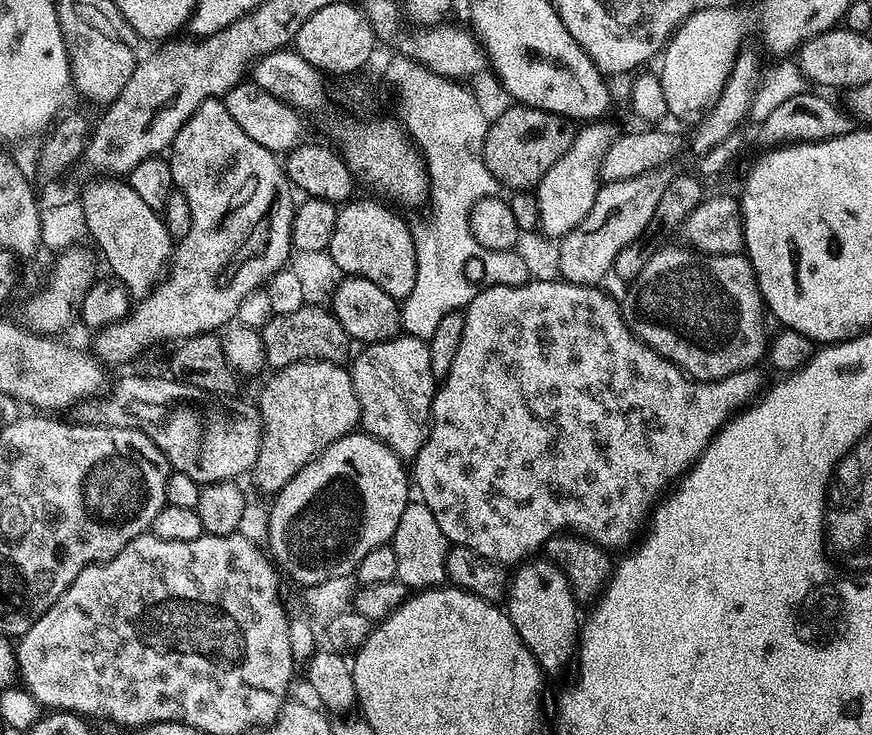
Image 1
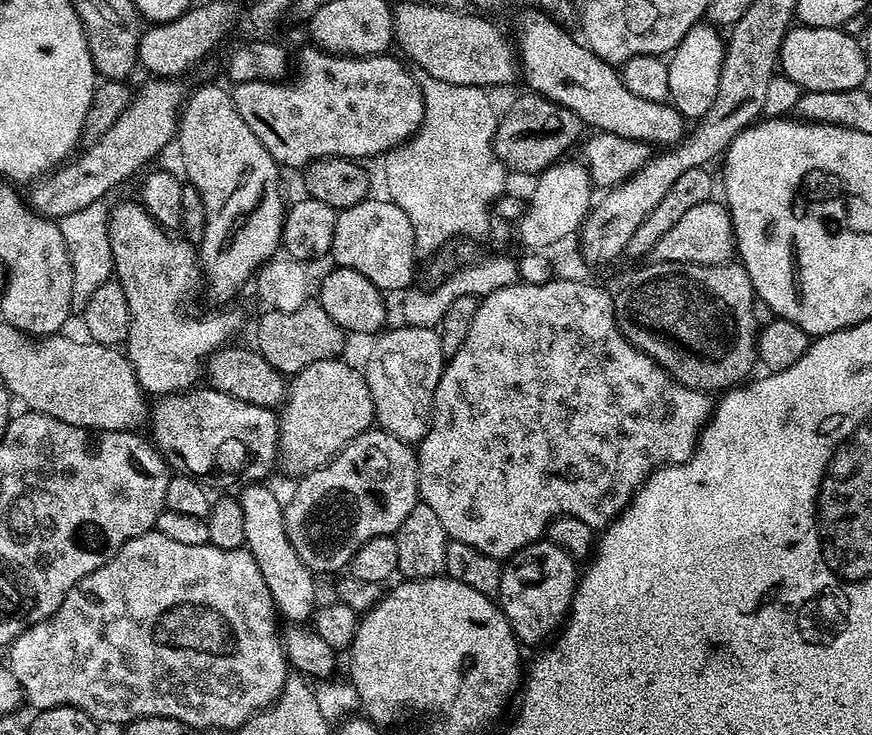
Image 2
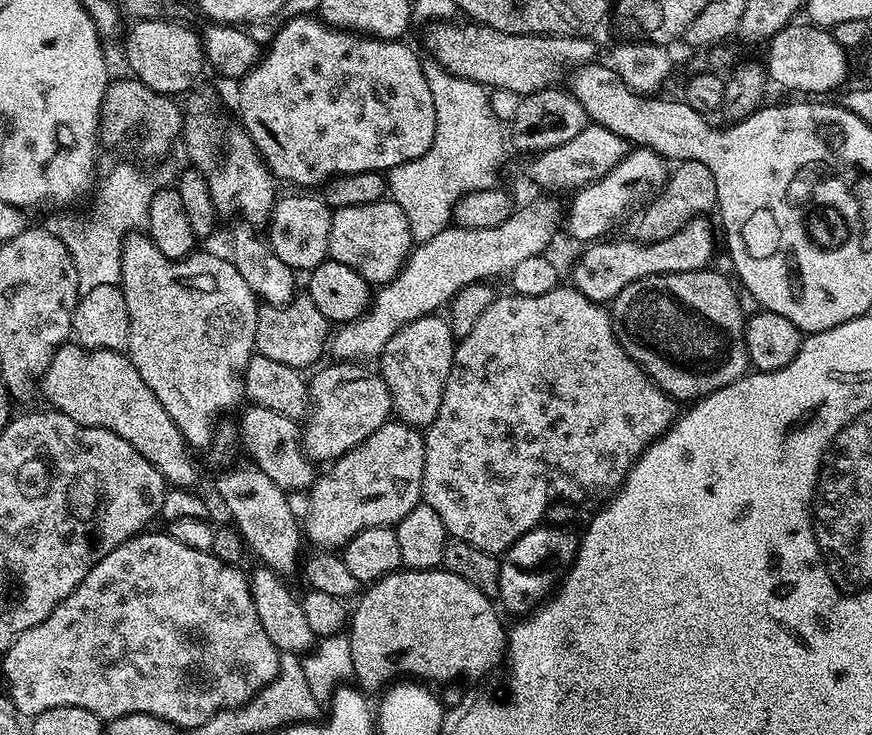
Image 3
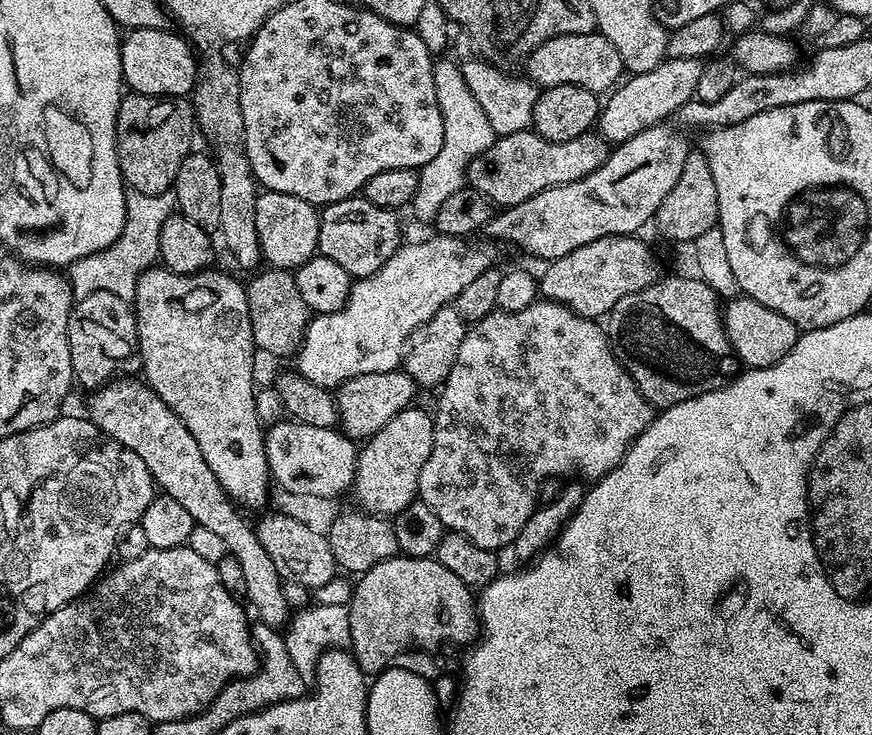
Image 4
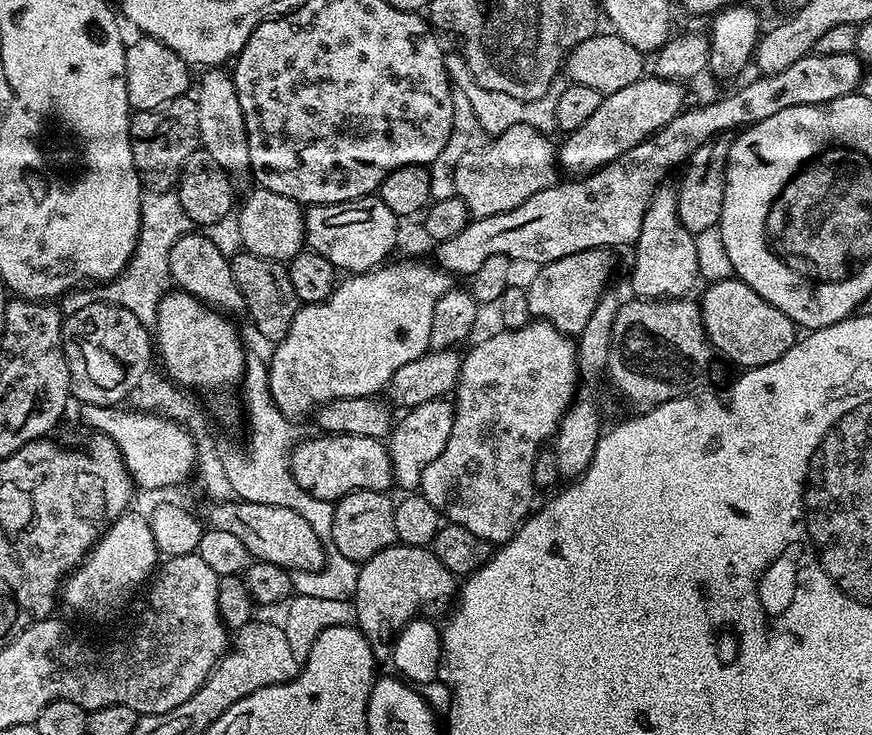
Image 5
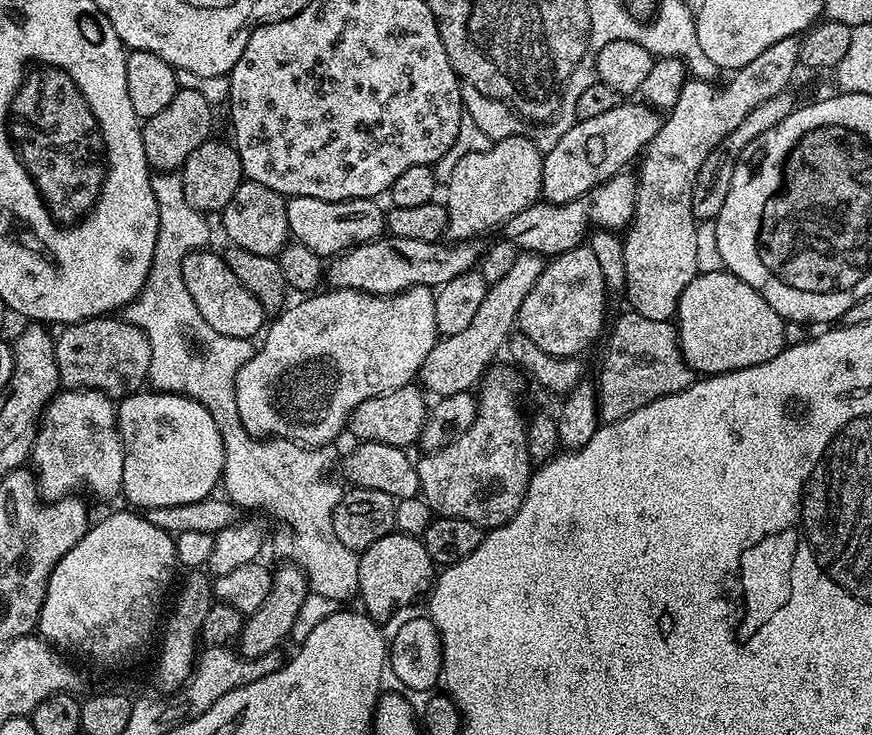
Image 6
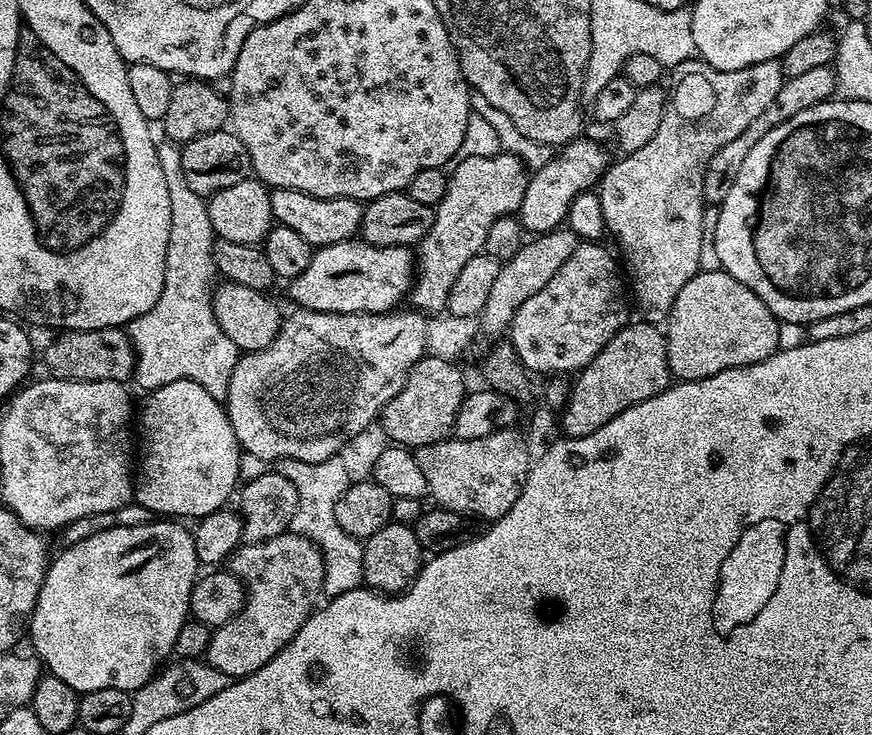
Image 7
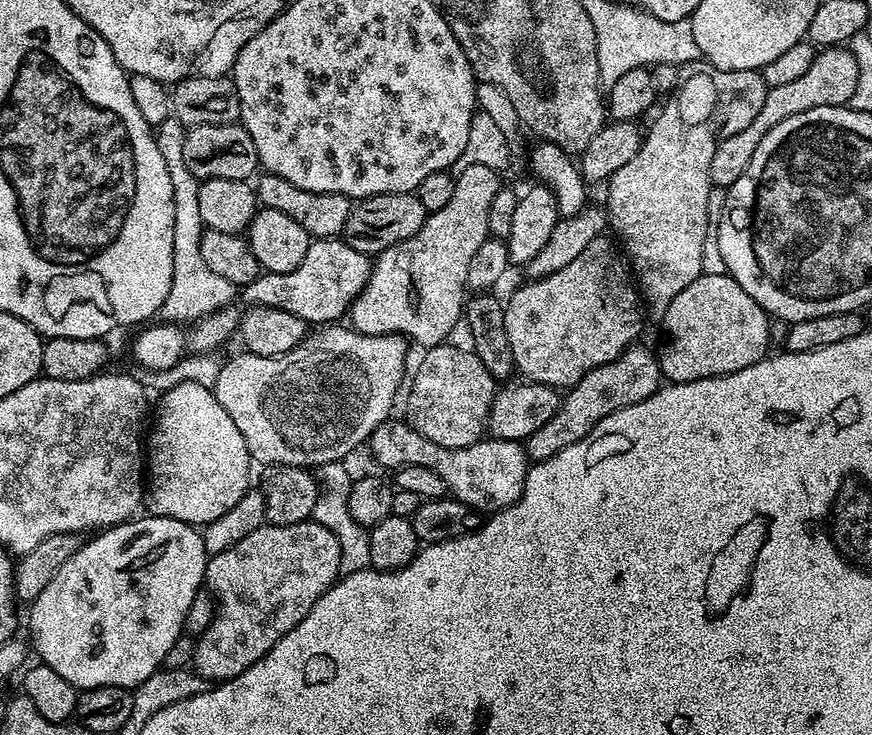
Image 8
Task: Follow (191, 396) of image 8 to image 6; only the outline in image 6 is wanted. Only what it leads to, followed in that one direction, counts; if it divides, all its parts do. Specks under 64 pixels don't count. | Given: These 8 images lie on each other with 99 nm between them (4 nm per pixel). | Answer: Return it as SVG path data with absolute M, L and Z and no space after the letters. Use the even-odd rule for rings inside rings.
M139 390L116 404L116 425L124 444L122 496L132 503L129 505L133 509L183 506L211 497L217 491L224 474L224 443L218 426L214 426L214 418L210 418L210 410L202 402L173 392Z

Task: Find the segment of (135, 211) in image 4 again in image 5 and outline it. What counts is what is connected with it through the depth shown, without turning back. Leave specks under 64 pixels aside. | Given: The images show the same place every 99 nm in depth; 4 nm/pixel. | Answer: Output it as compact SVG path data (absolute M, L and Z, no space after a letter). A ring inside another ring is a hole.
M145 191L140 198L140 237L136 249L124 271L103 285L103 299L130 310L144 325L155 325L158 306L173 287L170 250L178 238L193 231L193 228L192 220L186 218L182 210L179 191Z

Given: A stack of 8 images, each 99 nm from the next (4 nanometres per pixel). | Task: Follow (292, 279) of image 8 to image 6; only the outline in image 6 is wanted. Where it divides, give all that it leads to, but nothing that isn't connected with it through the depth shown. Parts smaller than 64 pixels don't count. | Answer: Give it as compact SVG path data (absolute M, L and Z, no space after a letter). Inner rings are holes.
M389 235L388 240L384 239L377 238L340 253L327 265L327 283L330 282L332 288L349 288L375 296L393 296L413 286L426 286L435 290L441 284L450 282L450 278L458 278L458 274L473 271L482 251L476 240L447 244L418 242L418 238L398 238L393 235Z

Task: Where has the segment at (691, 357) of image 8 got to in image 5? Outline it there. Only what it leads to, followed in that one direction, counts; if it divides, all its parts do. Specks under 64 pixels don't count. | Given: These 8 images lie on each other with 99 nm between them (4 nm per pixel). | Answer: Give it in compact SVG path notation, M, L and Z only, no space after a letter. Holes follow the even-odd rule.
M733 278L708 284L705 289L704 297L699 297L698 303L708 342L719 355L721 352L726 359L741 364L741 369L766 366L796 345L798 325L786 318L782 310L770 306L770 302L746 286L746 282Z

